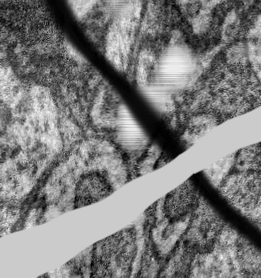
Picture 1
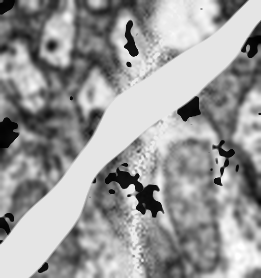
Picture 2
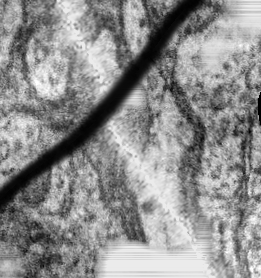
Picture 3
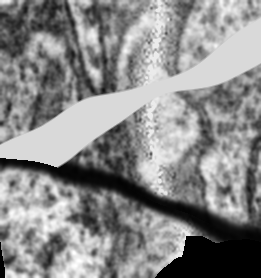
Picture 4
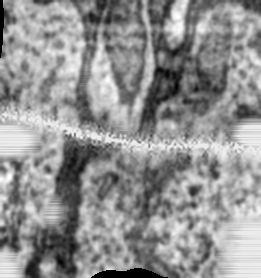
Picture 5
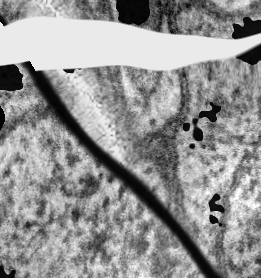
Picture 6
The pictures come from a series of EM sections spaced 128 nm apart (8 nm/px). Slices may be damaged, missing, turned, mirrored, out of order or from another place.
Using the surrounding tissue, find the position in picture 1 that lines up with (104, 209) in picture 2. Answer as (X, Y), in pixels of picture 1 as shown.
(203, 214)

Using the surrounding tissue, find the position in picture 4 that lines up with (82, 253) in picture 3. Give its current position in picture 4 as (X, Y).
(114, 246)

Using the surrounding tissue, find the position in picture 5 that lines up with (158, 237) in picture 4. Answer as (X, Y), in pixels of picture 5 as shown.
(130, 245)

